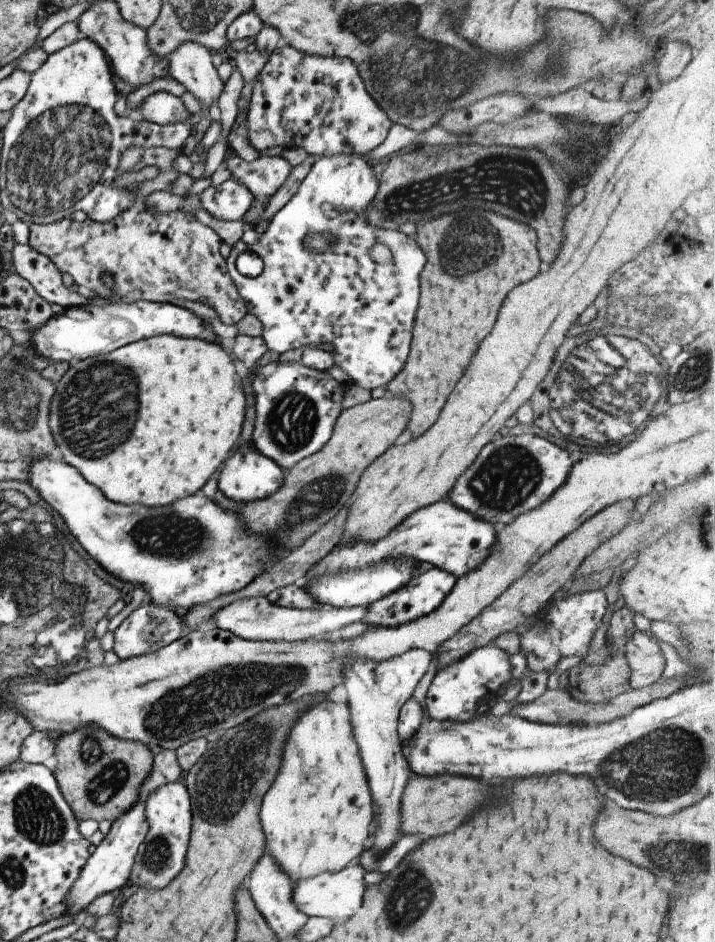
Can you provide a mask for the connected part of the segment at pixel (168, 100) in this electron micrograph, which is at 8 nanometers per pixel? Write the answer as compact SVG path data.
M156 92L148 96L139 106L146 121L158 125L174 124L176 122L191 122L184 102L170 92Z

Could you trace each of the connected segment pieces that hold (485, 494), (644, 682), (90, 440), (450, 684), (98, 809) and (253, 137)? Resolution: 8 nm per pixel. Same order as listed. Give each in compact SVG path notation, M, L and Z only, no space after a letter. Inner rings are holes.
M530 432L520 436L498 436L480 450L476 460L458 478L448 501L486 522L509 524L546 502L566 483L572 467L567 452L546 438Z
M634 631L626 642L625 654L630 668L630 690L648 688L662 676L665 659L658 639L646 632Z
M154 336L110 354L72 362L54 384L48 426L67 464L118 504L158 508L200 490L235 449L246 414L246 394L220 342Z
M493 643L477 647L462 660L437 671L426 696L429 718L438 722L470 722L476 718L480 704L485 700L494 700L498 688L512 678L510 655Z
M86 724L74 732L62 734L56 744L58 764L53 776L60 793L76 819L116 822L138 802L142 784L152 771L155 755L142 742L120 740Z
M281 44L268 56L262 72L254 82L246 118L248 140L256 151L272 147L286 148L289 143L302 147L314 157L332 157L338 154L365 156L384 142L392 120L366 92L358 68L348 58L338 56L310 55L298 52L289 45Z

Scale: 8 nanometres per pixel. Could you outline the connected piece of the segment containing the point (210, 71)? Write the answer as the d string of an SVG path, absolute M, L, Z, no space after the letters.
M194 42L178 46L170 58L170 75L201 105L212 108L223 92L224 82L212 63L211 51Z

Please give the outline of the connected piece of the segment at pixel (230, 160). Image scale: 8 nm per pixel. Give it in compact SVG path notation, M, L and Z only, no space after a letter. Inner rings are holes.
M236 153L228 154L226 164L231 178L241 181L256 200L265 202L280 188L292 172L292 166L282 156L261 156L252 162L242 160Z

